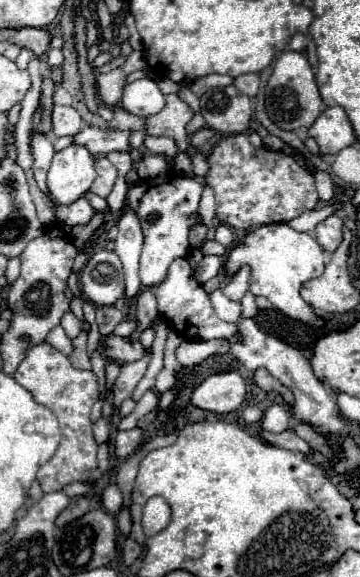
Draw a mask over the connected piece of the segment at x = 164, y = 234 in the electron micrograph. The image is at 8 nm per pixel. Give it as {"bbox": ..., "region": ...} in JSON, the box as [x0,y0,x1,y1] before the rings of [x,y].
{"bbox":[119,176,203,286],"region":[[[157,176],[157,178],[145,178],[137,184],[129,186],[125,206],[119,214],[125,214],[125,210],[133,210],[141,222],[143,228],[143,250],[141,250],[141,284],[153,286],[165,280],[167,268],[173,260],[185,258],[189,252],[189,230],[199,224],[199,200],[203,194],[203,186],[189,176]]]}

